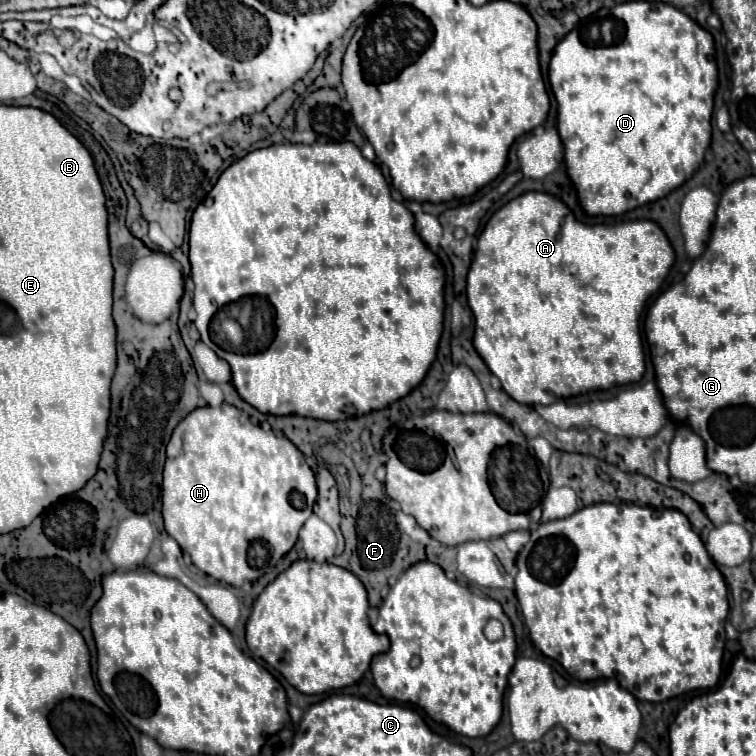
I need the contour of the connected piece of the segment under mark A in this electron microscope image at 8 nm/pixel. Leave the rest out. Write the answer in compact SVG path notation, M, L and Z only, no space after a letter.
M524 193L510 203L506 203L502 209L498 209L486 227L482 229L476 245L476 253L466 277L466 297L468 307L474 315L474 349L484 359L488 369L500 379L502 389L518 403L524 405L550 405L552 401L572 397L590 389L608 389L612 385L628 385L636 383L644 375L644 347L640 337L640 313L644 309L646 299L658 291L664 277L668 275L670 267L674 263L674 251L662 233L662 229L652 221L634 221L634 223L622 223L622 225L586 225L574 219L574 215L568 211L568 207L554 199L548 193Z

